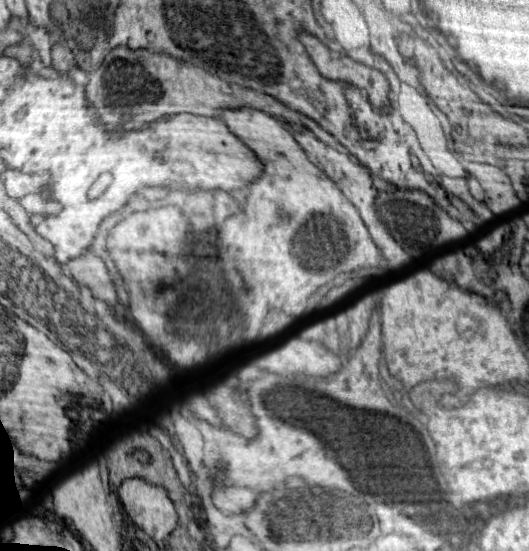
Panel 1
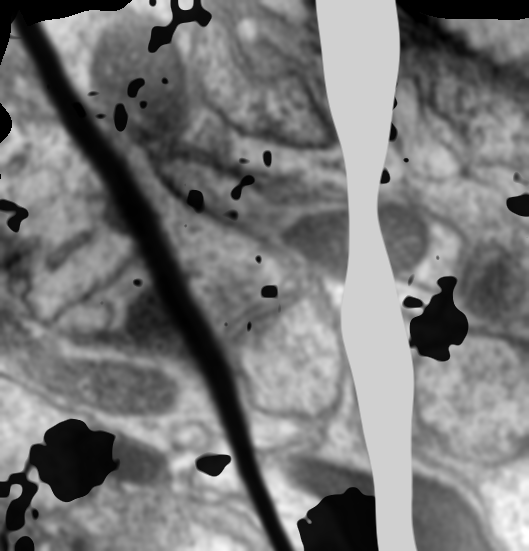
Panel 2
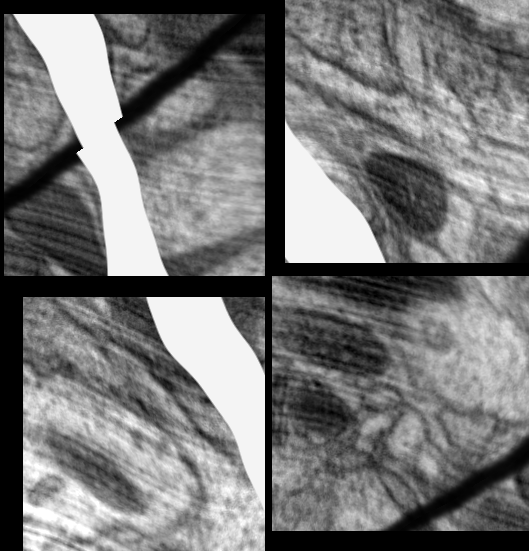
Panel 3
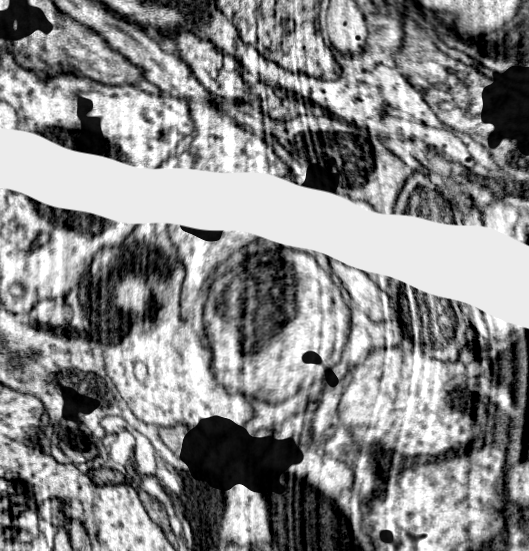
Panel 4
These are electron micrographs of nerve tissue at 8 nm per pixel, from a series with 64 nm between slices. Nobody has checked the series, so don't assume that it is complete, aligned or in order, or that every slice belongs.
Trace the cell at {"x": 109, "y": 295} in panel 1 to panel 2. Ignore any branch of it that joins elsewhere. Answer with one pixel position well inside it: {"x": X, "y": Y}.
{"x": 85, "y": 319}

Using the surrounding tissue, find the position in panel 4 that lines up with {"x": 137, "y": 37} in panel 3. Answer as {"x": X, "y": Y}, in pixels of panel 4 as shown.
{"x": 377, "y": 314}

